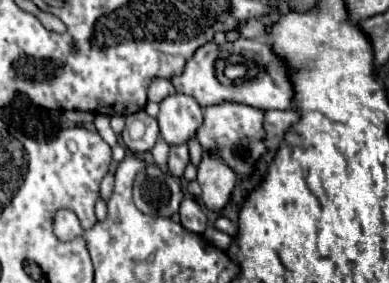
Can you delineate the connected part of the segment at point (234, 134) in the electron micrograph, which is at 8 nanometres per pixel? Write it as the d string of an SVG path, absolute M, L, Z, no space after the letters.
M219 104L205 108L205 122L197 132L197 140L203 148L203 152L217 154L235 174L239 180L247 180L255 164L267 154L265 138L263 138L263 110L255 110L251 106L243 104Z

